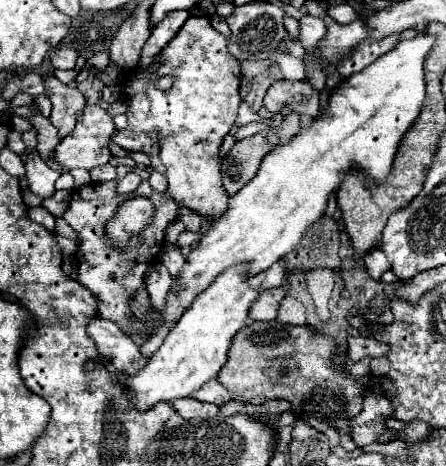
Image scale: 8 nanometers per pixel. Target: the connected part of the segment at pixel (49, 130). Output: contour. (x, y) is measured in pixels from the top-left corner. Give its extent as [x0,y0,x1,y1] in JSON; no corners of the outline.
[26,114,58,166]

